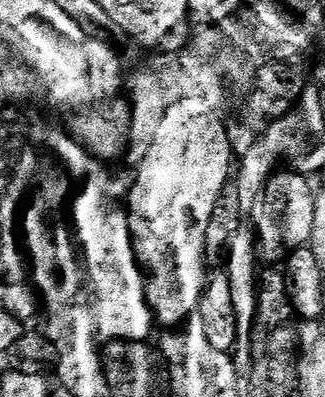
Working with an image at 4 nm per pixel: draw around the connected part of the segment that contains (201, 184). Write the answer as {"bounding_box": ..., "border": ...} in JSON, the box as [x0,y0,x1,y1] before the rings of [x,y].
{"bounding_box":[127,98,235,330],"border":[[[199,98],[175,102],[175,106],[171,106],[171,110],[163,114],[163,122],[159,122],[155,142],[151,142],[149,153],[140,161],[141,169],[137,172],[137,181],[131,184],[127,192],[133,249],[137,255],[137,262],[147,277],[145,297],[149,300],[149,309],[153,312],[154,321],[158,325],[166,324],[166,329],[169,330],[184,325],[198,311],[201,297],[205,295],[207,230],[217,201],[221,199],[230,183],[229,167],[232,164],[234,167],[235,164],[235,157],[225,133],[226,121],[221,121],[217,116],[220,115],[214,108]]]}

